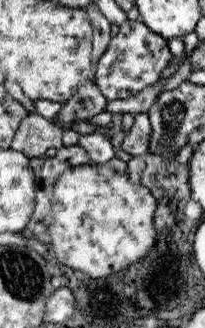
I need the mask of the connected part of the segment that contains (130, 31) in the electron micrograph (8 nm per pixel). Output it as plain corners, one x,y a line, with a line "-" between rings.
126,19
114,30
111,44
106,46
106,50
98,58
93,69
92,83
96,83
94,88
100,89
106,102
130,98
156,83
168,60
173,60
173,55
170,54
167,40
163,36
152,32
141,20

